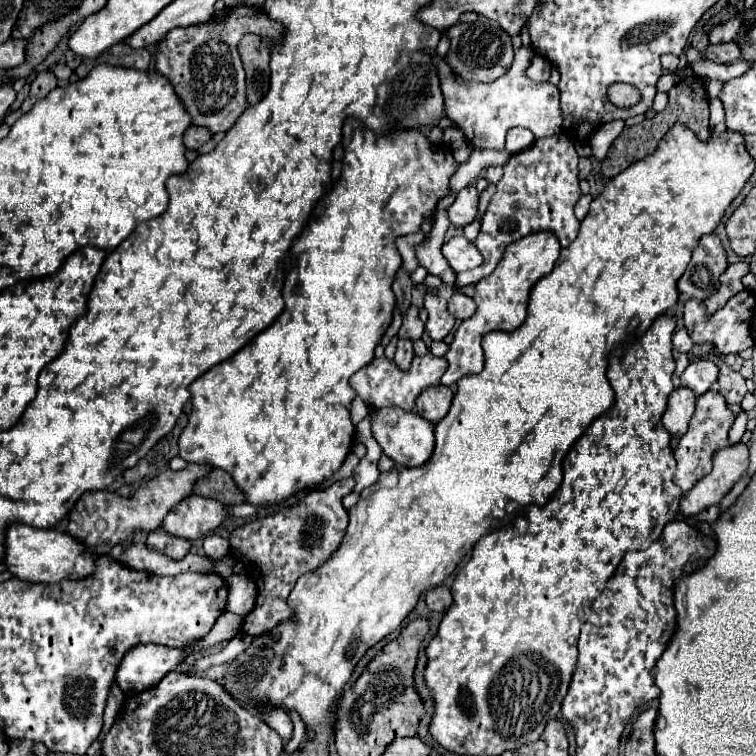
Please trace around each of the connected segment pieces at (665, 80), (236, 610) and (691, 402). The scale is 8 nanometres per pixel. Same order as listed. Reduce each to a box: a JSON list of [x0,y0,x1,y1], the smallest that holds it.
[[657,73,679,92],[225,574,257,616],[663,388,695,436]]

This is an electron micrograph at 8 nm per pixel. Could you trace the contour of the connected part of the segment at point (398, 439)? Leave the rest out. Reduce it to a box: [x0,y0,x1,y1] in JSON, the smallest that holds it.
[373,408,435,466]

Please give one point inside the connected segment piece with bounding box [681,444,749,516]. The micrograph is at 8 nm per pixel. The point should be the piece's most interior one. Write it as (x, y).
(731, 463)

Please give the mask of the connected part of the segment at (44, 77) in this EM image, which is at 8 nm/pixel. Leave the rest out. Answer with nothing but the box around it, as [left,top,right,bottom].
[21,70,57,112]

